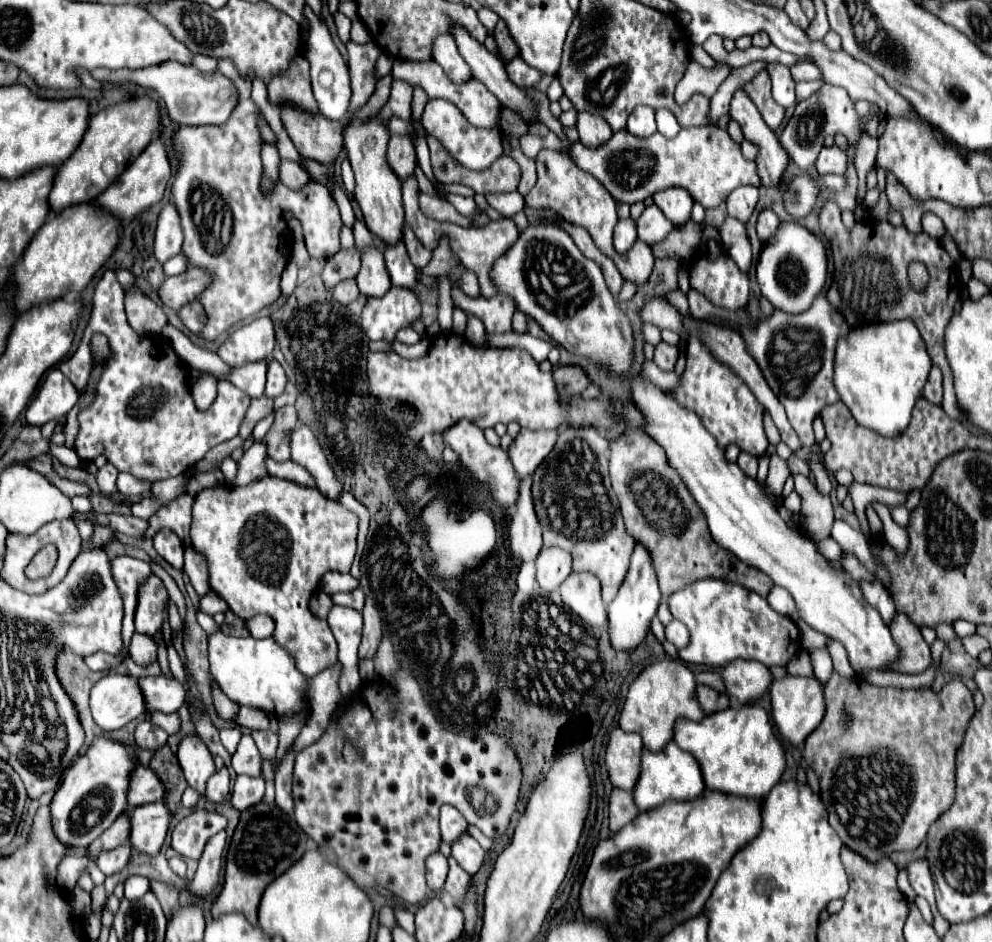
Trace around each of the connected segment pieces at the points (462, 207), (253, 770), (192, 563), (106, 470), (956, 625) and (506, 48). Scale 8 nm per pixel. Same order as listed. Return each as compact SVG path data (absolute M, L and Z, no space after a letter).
M447 195L447 201L449 203L453 203L455 205L455 209L461 213L461 215L465 215L465 217L473 217L475 213L475 209L477 209L477 205L475 205L475 201L473 199L467 199L467 197L459 197L459 195Z
M243 735L241 743L231 759L231 767L237 775L249 775L259 777L261 775L261 753L255 747L255 741L251 735Z
M193 547L185 549L185 567L183 567L183 571L189 575L191 585L195 587L199 597L203 597L203 595L207 595L207 591L211 591L207 561L203 561L203 557L193 551Z
M107 463L105 467L101 467L97 471L97 485L99 485L99 489L105 491L105 493L115 493L117 491L117 487L115 487L117 475L119 475L119 471L111 463Z
M957 620L952 623L952 626L959 638L972 635L976 632L976 625L965 620Z
M503 21L497 23L495 31L493 31L493 39L495 39L495 45L497 45L497 51L499 51L499 57L503 63L509 63L513 57L517 57L517 45L513 43L513 39L509 37L507 33L507 25Z

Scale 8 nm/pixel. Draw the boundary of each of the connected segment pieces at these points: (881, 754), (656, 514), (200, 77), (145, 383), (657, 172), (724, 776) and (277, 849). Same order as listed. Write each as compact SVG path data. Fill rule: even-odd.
M833 671L825 683L825 701L825 717L807 737L803 759L819 777L821 801L827 807L831 827L845 847L851 847L851 851L863 855L867 861L879 861L893 851L915 851L935 819L945 813L955 799L955 753L975 713L971 691L959 679L947 683L939 693L933 693L931 689L875 687L861 679L843 679ZM837 803L845 807L893 807L897 817L891 821L891 843L871 849L863 839L853 839L835 813Z
M627 429L623 435L609 441L609 475L627 533L649 549L657 569L659 589L665 599L675 591L681 591L687 583L705 577L739 583L763 597L769 595L773 583L767 575L753 571L753 567L741 563L733 553L711 539L705 517L687 493L687 487L669 467L663 449L643 431Z
M167 61L155 67L147 69L119 69L119 71L109 71L109 69L95 69L91 75L97 81L111 81L111 83L121 83L121 81L133 81L141 87L151 87L159 93L159 97L165 103L165 109L173 121L179 125L223 125L227 123L231 111L235 109L235 103L239 101L239 93L233 85L231 79L221 75L219 71L213 71L209 75L203 75L197 67L185 67L177 61Z
M105 271L95 289L93 311L83 341L75 355L63 361L59 369L81 396L91 381L91 337L95 333L107 337L111 355L95 385L93 403L77 415L81 431L75 441L75 451L83 461L105 455L119 471L153 485L181 475L193 463L199 463L215 445L233 439L251 399L231 383L219 381L213 407L197 411L191 391L187 393L189 381L185 365L169 343L159 337L139 335L131 329L125 317L123 299L125 295L115 273Z
M711 127L681 129L675 139L665 139L661 133L641 139L629 131L619 131L597 149L589 149L581 141L571 143L569 157L579 169L591 173L617 201L629 205L645 201L655 191L683 187L697 203L711 209L723 203L739 185L761 185L755 163L743 159L739 143L735 143L727 131Z
M741 705L739 709L729 707L725 711L717 711L715 715L705 715L703 721L687 721L681 719L675 725L675 739L673 739L683 751L689 751L695 755L695 759L701 765L703 779L707 789L715 789L721 793L737 795L737 797L765 797L775 783L779 783L783 771L785 771L785 749L775 733L775 727L767 715L767 711L761 705Z
M257 803L241 813L241 821L229 845L225 863L225 885L211 907L213 917L225 913L243 913L249 923L257 923L257 907L265 887L285 873L307 851L307 835L291 815L275 803Z

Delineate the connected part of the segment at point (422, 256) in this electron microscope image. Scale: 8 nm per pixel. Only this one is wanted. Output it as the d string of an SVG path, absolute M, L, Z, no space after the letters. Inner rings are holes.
M405 227L403 231L403 243L407 247L407 253L409 253L409 259L411 263L417 267L417 269L423 269L429 261L431 261L431 251L425 249L419 239L415 237L415 233L411 233L409 227Z

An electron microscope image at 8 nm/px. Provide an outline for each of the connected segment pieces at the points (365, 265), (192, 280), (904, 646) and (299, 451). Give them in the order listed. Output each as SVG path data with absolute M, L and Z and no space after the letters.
M355 221L355 247L361 251L361 271L355 277L363 297L383 297L391 289L389 273L381 251L375 247L375 237L367 231L363 221Z
M187 269L185 273L163 281L157 295L165 307L171 307L177 311L185 303L193 301L199 295L199 291L203 291L209 283L211 283L211 275L207 275L205 271Z
M897 613L895 621L891 623L891 635L895 643L901 647L901 659L895 665L901 673L923 673L931 667L931 647L921 637L919 627L907 619L907 615Z
M299 427L291 435L291 459L299 465L303 465L311 477L315 479L317 489L327 495L327 499L339 501L343 487L337 481L331 465L327 463L325 453L321 451L315 435L309 427Z

